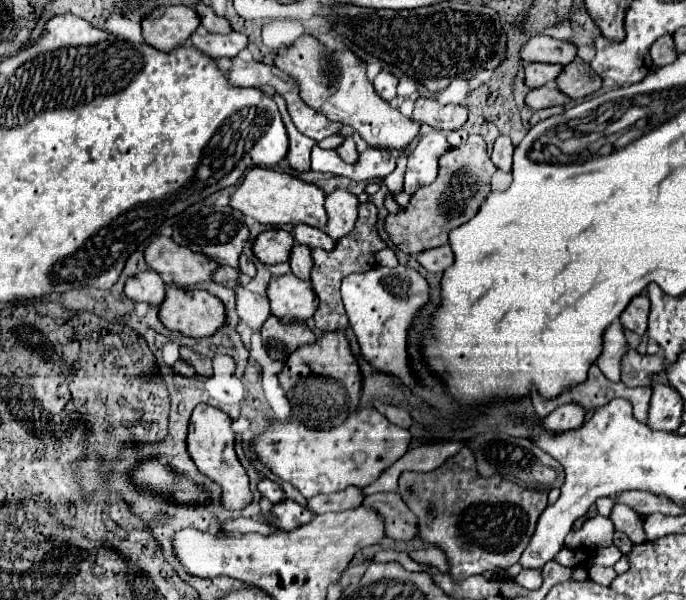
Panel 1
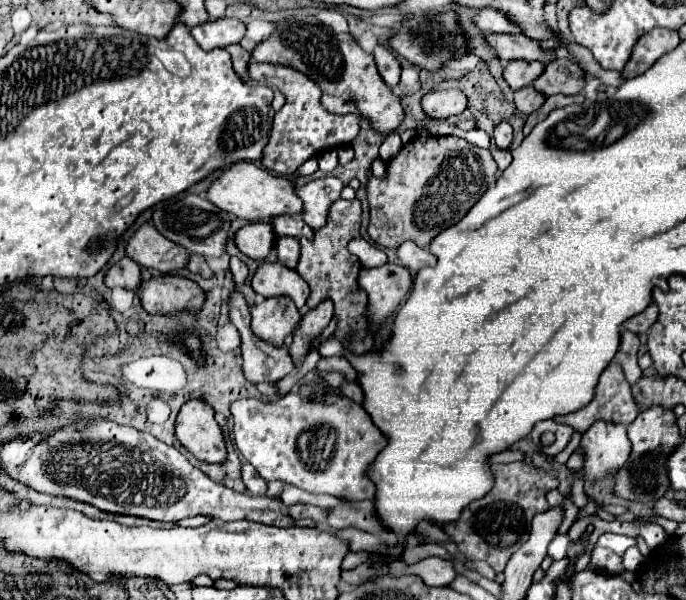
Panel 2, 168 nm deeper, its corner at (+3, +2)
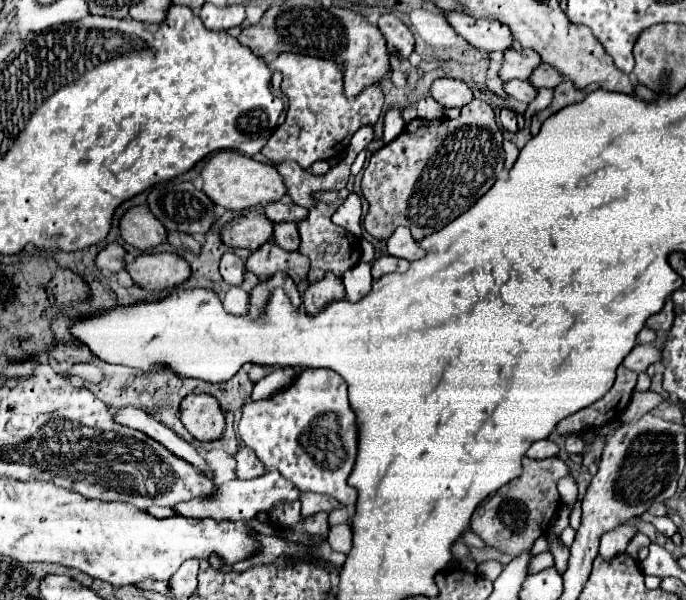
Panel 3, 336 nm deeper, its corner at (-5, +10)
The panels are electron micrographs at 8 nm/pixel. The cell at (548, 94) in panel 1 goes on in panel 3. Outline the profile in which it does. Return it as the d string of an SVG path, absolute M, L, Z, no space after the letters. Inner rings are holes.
M510 80L510 82L504 82L504 92L512 98L516 98L518 102L524 102L524 104L530 104L536 96L536 88L530 86L530 82L522 82L522 80Z

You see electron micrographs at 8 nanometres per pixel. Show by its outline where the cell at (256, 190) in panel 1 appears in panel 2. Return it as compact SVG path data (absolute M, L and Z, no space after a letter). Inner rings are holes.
M238 162L222 172L222 176L210 186L208 200L218 206L220 210L234 214L248 222L260 222L260 220L272 220L276 216L300 216L304 206L300 196L296 194L296 186L292 180L274 176L268 170L256 166L254 162Z

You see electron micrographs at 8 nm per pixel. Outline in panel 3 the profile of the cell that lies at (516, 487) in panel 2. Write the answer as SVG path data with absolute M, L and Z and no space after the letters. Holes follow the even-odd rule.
M552 456L544 460L530 460L524 458L524 472L516 482L510 482L510 486L502 486L496 494L488 496L480 506L476 508L476 514L472 516L470 530L476 532L488 546L518 556L532 548L536 538L546 534L550 518L560 508L560 494L556 490L556 484L560 478L568 476L570 470L558 456Z

